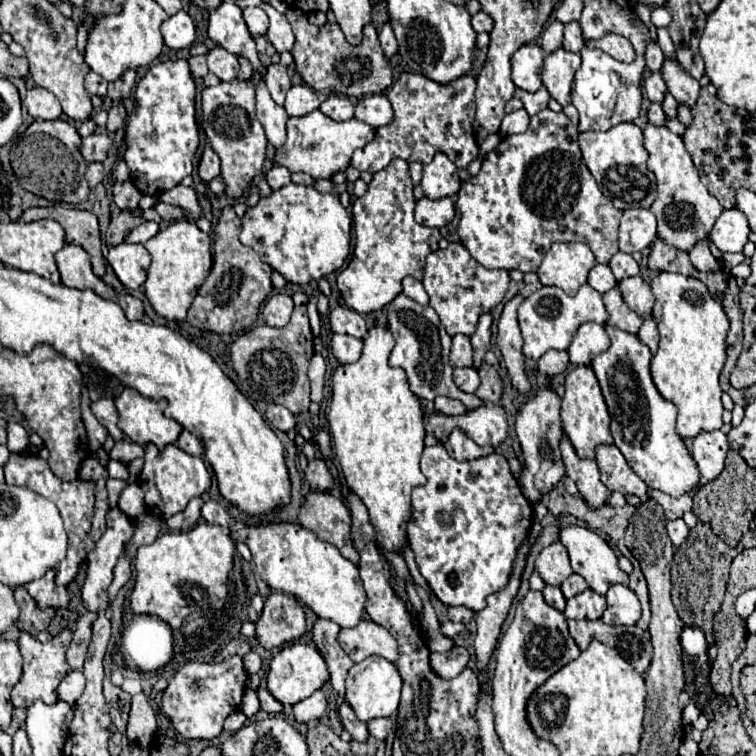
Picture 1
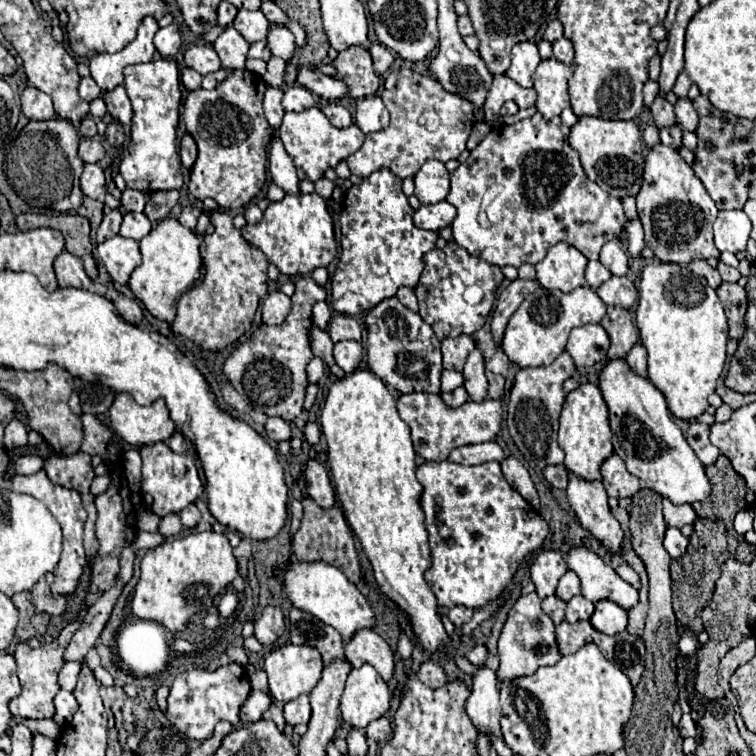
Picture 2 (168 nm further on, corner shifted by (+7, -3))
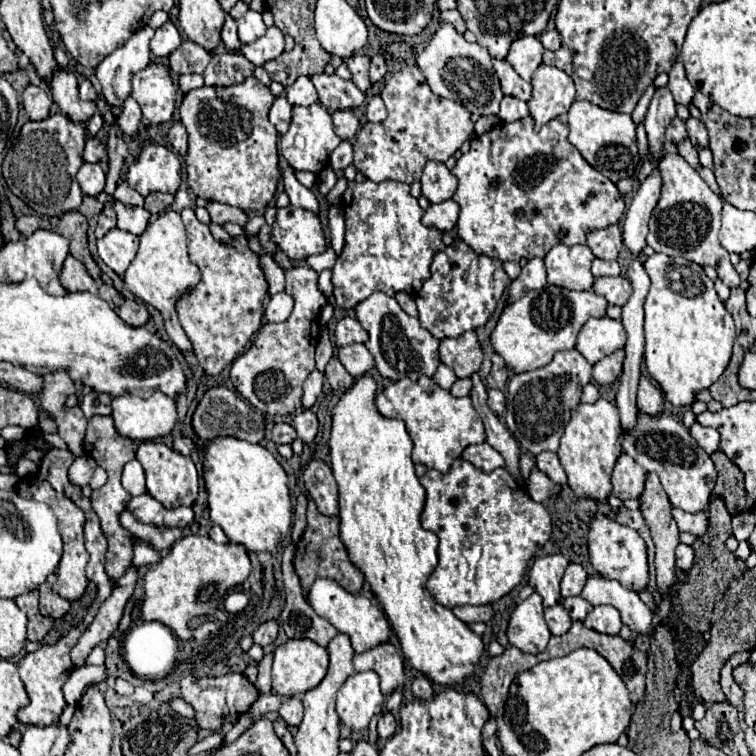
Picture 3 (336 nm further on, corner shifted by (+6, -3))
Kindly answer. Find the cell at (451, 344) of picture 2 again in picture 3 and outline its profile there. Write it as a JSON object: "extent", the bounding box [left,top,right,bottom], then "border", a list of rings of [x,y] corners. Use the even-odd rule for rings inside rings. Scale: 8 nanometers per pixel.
{"extent":[439,332,483,378],"border":[[[463,332],[457,338],[443,338],[439,342],[439,358],[453,368],[457,378],[469,378],[479,372],[483,362],[483,350],[475,332]]]}

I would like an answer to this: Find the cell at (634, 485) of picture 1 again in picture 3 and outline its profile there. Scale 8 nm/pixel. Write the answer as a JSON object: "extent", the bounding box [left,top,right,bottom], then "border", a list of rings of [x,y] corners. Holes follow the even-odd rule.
{"extent":[611,454,645,500],"border":[[[621,454],[613,476],[611,476],[611,484],[613,484],[613,496],[621,498],[621,500],[629,500],[629,498],[639,498],[645,486],[645,470],[629,456],[629,454]]]}

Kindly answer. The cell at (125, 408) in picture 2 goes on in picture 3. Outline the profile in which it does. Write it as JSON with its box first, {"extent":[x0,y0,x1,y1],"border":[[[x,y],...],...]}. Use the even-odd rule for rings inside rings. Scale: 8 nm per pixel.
{"extent":[113,392,177,440],"border":[[[153,392],[149,400],[133,394],[113,398],[113,420],[121,436],[131,440],[155,440],[169,434],[177,422],[175,400]]]}

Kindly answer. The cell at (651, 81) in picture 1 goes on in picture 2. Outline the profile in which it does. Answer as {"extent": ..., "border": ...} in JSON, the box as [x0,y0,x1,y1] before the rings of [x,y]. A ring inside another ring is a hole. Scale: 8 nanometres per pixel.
{"extent":[650,96,676,128],"border":[[[656,96],[656,100],[652,102],[650,106],[650,112],[652,112],[652,118],[654,118],[654,124],[658,128],[664,128],[668,124],[674,124],[676,122],[676,116],[674,116],[674,108],[668,100],[664,100],[664,96]]]}

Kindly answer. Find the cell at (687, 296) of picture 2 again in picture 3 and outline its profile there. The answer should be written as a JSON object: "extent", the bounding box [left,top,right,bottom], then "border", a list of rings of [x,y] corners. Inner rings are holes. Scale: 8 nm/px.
{"extent":[645,254,735,406],"border":[[[653,254],[645,260],[645,270],[651,278],[651,288],[645,298],[645,366],[659,382],[665,392],[665,398],[673,406],[693,404],[693,392],[709,388],[717,378],[723,374],[725,366],[731,358],[731,346],[735,342],[735,324],[731,314],[725,310],[723,302],[719,300],[713,280],[707,278],[703,268],[695,262],[685,258],[671,258],[665,254]]]}

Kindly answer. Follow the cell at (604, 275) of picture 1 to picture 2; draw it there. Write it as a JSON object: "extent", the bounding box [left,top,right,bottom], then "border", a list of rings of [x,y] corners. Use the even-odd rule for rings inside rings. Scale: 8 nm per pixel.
{"extent":[586,260,612,290],"border":[[[598,260],[588,262],[588,266],[586,266],[586,282],[588,282],[588,286],[590,286],[592,290],[596,290],[600,284],[604,284],[610,276],[612,276],[612,274],[610,274]]]}

